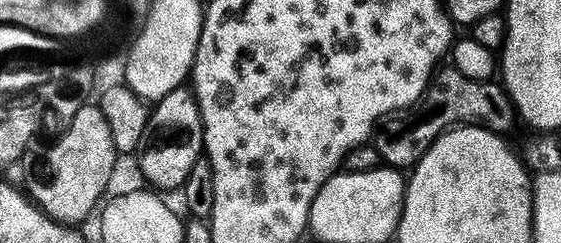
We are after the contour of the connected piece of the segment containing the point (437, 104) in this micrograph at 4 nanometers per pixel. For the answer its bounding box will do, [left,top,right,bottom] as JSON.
[372,68,516,172]

